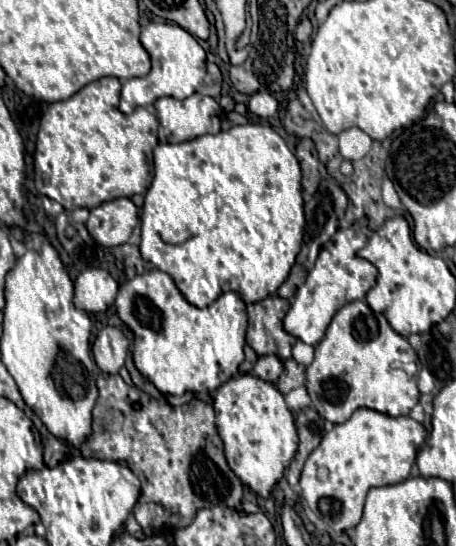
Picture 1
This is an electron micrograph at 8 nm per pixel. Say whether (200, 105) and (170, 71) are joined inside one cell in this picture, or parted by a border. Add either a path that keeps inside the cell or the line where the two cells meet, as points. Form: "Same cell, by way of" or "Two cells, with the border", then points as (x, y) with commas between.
Two cells, with the border (151, 108), (159, 98), (168, 96), (177, 100), (183, 100), (183, 98), (188, 98), (194, 93), (201, 91)

